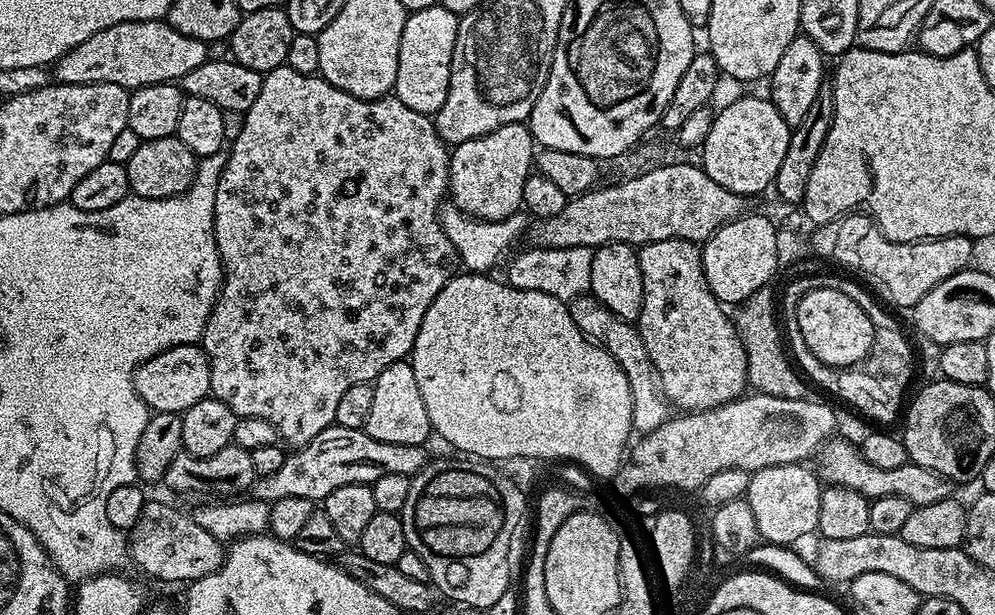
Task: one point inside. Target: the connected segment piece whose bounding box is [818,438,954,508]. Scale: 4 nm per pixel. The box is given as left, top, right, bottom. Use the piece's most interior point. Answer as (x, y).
(841, 463)

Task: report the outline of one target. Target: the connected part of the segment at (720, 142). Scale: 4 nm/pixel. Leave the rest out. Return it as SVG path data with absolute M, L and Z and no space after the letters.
M740 96L716 112L710 134L706 134L706 142L702 145L702 167L718 186L726 186L726 190L734 190L734 194L751 198L775 185L791 137L792 129L782 114L778 114L771 99Z

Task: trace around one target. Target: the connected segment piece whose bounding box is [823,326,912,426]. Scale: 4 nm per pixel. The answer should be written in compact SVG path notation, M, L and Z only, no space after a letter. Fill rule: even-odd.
M877 327L870 354L861 364L855 364L854 368L856 372L845 368L844 376L840 376L840 380L824 380L823 391L828 394L837 392L850 407L857 408L862 415L877 420L880 423L877 425L888 426L896 415L901 415L906 404L904 391L912 380L911 342L896 328Z

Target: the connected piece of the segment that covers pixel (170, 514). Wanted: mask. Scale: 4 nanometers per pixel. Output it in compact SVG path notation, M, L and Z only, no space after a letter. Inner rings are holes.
M149 499L142 510L142 518L132 527L128 536L128 554L131 563L137 564L148 576L153 576L156 580L165 580L168 584L187 585L193 580L206 578L206 574L214 574L214 570L220 568L220 563L224 561L225 549L210 530L198 526L194 518L187 511L179 512L172 504L163 504L160 500Z

